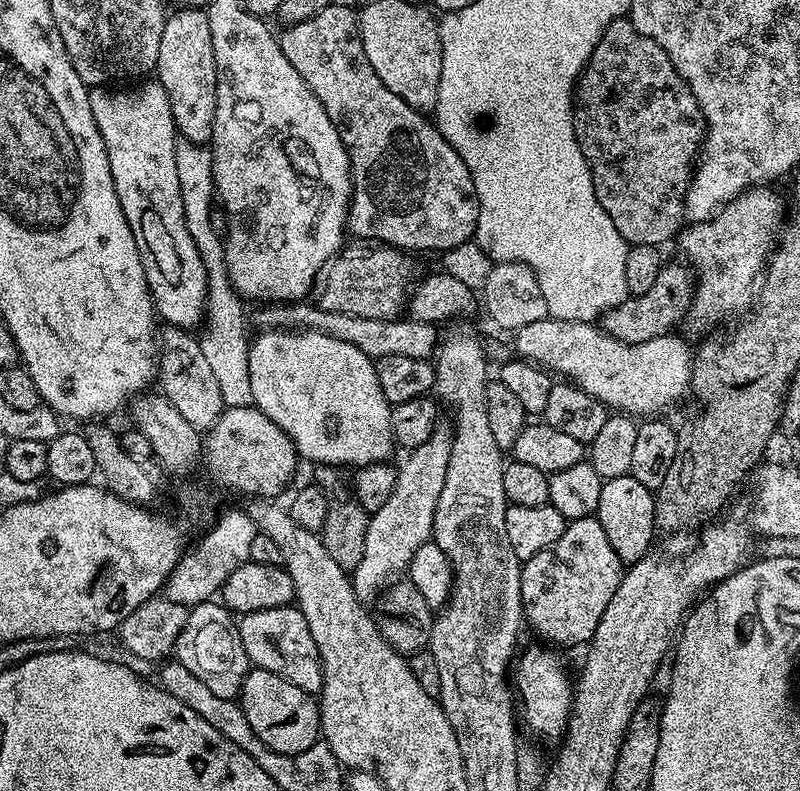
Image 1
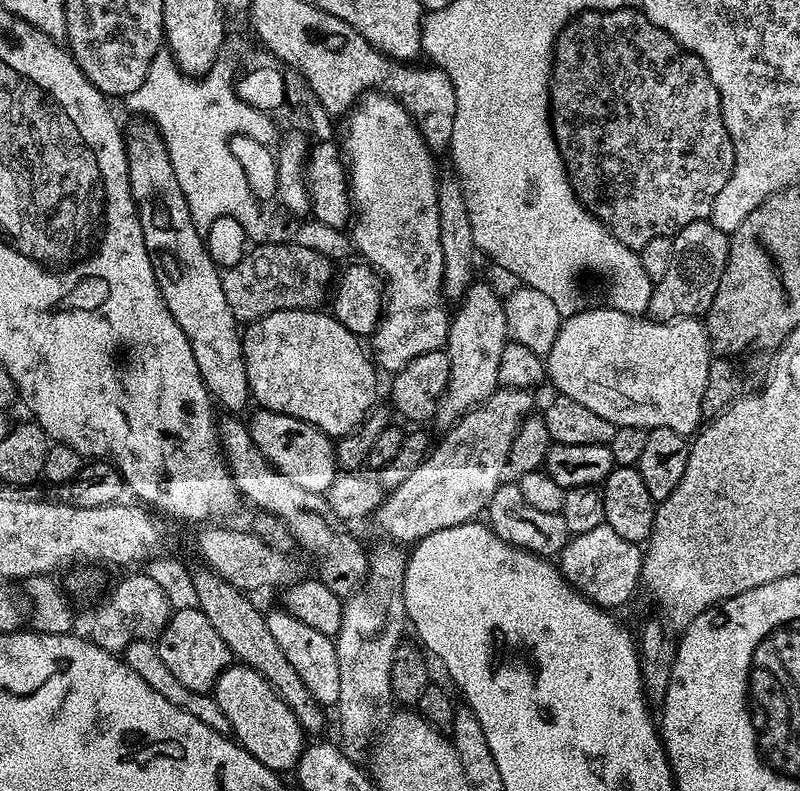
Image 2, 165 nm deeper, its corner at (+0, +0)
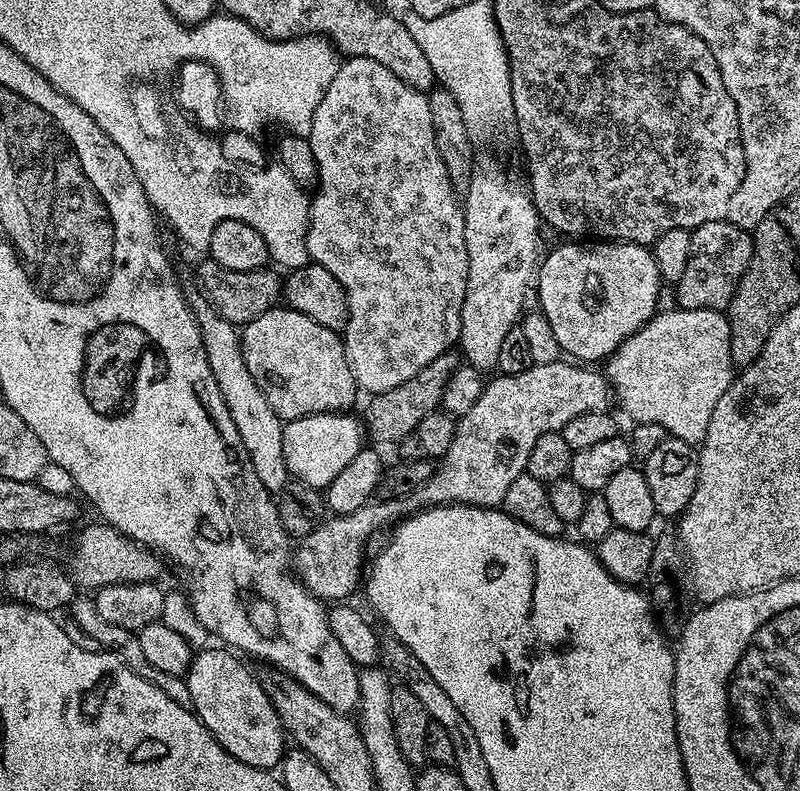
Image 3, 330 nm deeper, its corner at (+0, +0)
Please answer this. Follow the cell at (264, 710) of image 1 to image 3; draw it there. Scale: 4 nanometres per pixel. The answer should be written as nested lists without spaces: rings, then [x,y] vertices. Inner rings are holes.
[[[224,646],[197,651],[186,677],[192,699],[191,709],[204,723],[206,730],[210,730],[222,750],[238,758],[238,762],[246,762],[246,766],[272,770],[286,755],[286,733],[261,677],[255,676],[243,662],[235,651]]]

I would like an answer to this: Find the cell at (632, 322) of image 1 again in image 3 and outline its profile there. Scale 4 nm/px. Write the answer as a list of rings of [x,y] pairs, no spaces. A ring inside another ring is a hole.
[[[727,219],[702,222],[702,226],[691,229],[691,233],[690,262],[686,262],[686,270],[674,286],[675,303],[682,308],[727,309],[742,274],[752,261],[752,233],[734,226]]]

